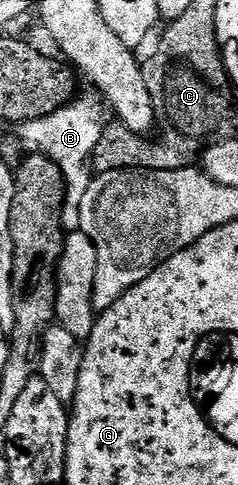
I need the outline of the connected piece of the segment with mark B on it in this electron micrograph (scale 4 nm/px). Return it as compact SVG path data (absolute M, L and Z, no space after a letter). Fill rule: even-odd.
M87 90L84 96L78 96L76 95L53 114L42 116L39 120L31 120L18 129L28 153L47 156L63 171L63 179L67 186L67 197L63 203L63 226L67 230L79 227L81 198L93 179L89 161L95 155L95 147L99 144L105 127L103 116L99 113L100 97L91 90Z

